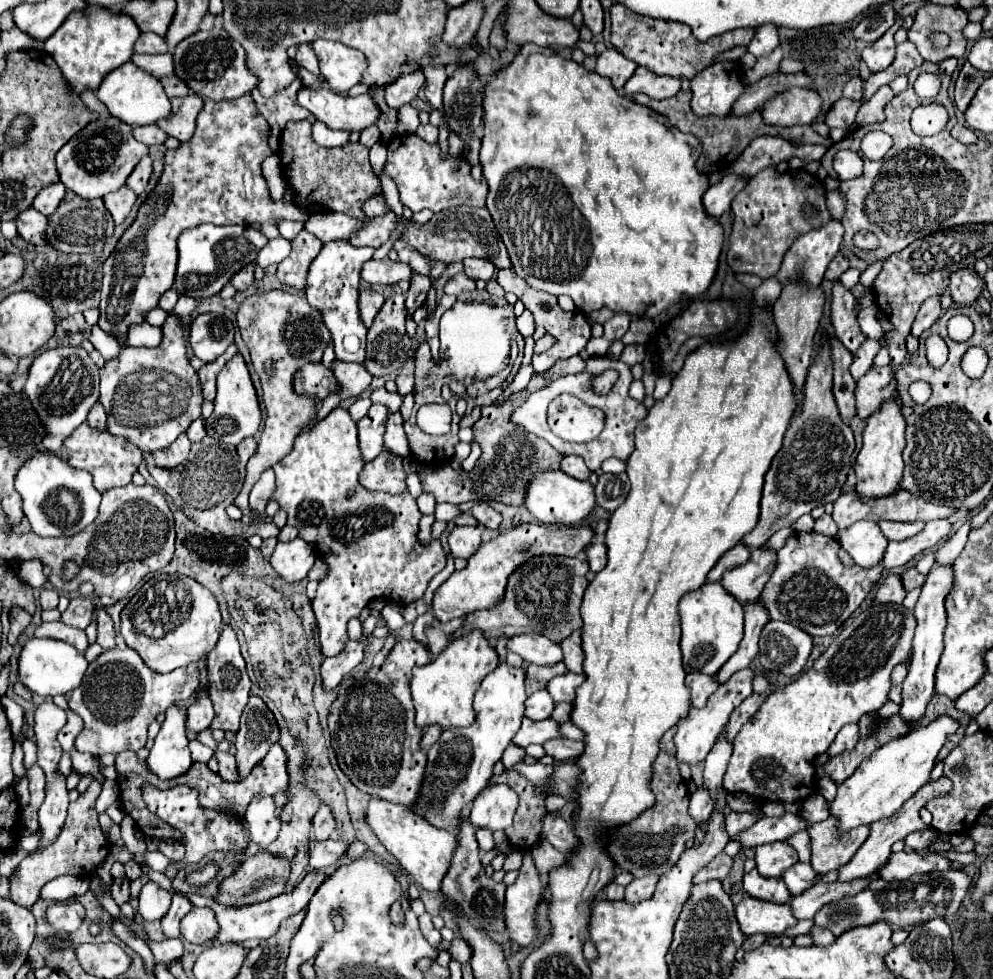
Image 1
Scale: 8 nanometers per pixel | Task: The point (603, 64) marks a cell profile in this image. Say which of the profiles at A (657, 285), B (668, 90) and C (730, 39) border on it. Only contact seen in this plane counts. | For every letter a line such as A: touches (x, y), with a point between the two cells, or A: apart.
A: touches (607, 78)
B: touches (629, 77)
C: touches (626, 56)

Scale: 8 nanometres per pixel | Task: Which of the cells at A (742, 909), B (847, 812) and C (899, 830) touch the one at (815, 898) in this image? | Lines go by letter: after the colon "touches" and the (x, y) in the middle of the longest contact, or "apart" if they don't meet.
A: touches (792, 912)
B: apart
C: touches (857, 878)

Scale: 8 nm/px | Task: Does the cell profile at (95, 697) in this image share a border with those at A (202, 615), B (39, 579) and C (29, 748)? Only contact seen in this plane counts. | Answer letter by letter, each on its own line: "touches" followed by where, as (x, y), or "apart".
A: touches (155, 670)
B: apart
C: apart

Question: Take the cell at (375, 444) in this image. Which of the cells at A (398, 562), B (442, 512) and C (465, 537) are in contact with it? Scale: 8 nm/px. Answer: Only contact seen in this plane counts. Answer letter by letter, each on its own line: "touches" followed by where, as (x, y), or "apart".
A: touches (358, 443)
B: apart
C: apart

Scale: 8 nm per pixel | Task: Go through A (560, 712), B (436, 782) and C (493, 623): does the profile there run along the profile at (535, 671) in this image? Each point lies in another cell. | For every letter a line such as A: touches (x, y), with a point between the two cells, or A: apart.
A: apart
B: touches (524, 681)
C: apart

